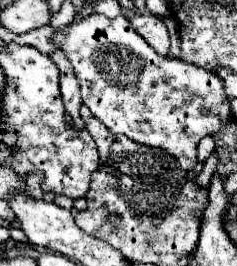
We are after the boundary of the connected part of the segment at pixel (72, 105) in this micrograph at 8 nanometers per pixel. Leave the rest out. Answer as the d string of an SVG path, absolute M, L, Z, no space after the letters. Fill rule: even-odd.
M55 51L55 53L51 55L51 59L53 59L55 65L59 67L61 95L63 95L65 109L67 109L67 113L71 115L69 129L85 131L85 123L83 123L83 119L81 119L81 115L79 115L79 109L81 109L83 101L81 101L81 93L79 93L79 81L75 79L75 71L73 71L69 59L63 55L63 51Z

